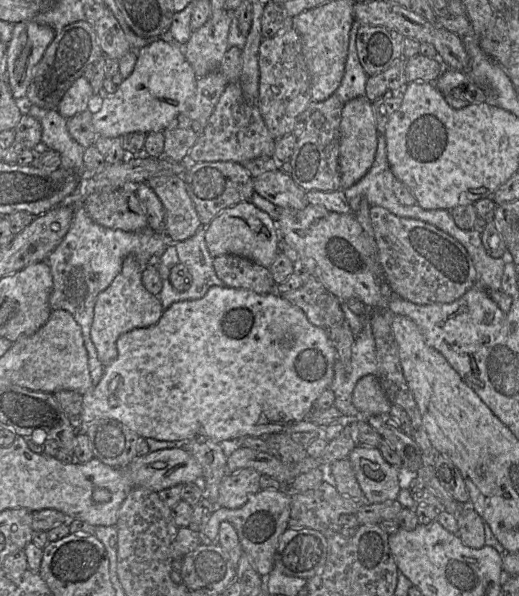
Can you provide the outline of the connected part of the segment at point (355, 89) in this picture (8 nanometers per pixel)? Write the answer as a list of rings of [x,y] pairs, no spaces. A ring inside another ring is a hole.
[[[355,21],[350,30],[345,73],[335,92],[344,104],[354,98],[365,96],[366,93],[366,82],[369,76],[360,63],[356,47],[357,32],[361,25],[361,23]]]

